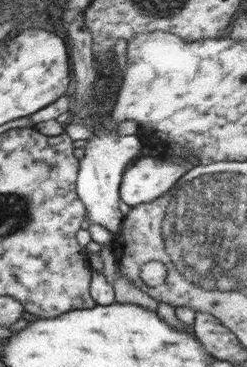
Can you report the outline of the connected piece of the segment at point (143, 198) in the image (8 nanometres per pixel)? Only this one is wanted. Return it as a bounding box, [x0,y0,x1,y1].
[120,155,187,208]

